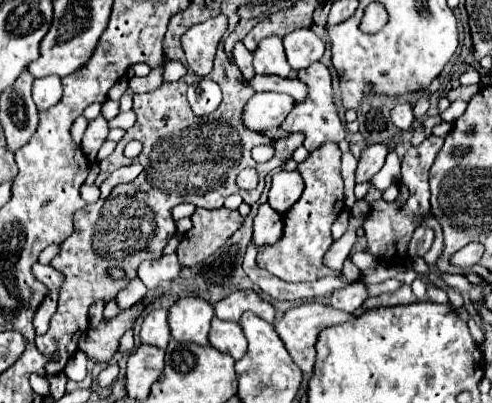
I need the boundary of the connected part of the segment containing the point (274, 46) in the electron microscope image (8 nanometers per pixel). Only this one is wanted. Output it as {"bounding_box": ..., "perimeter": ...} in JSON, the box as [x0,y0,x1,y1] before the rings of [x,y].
{"bounding_box":[254,37,290,77],"perimeter":[[[266,37],[260,41],[254,55],[254,71],[262,75],[290,77],[290,65],[284,55],[284,45],[280,37]]]}

